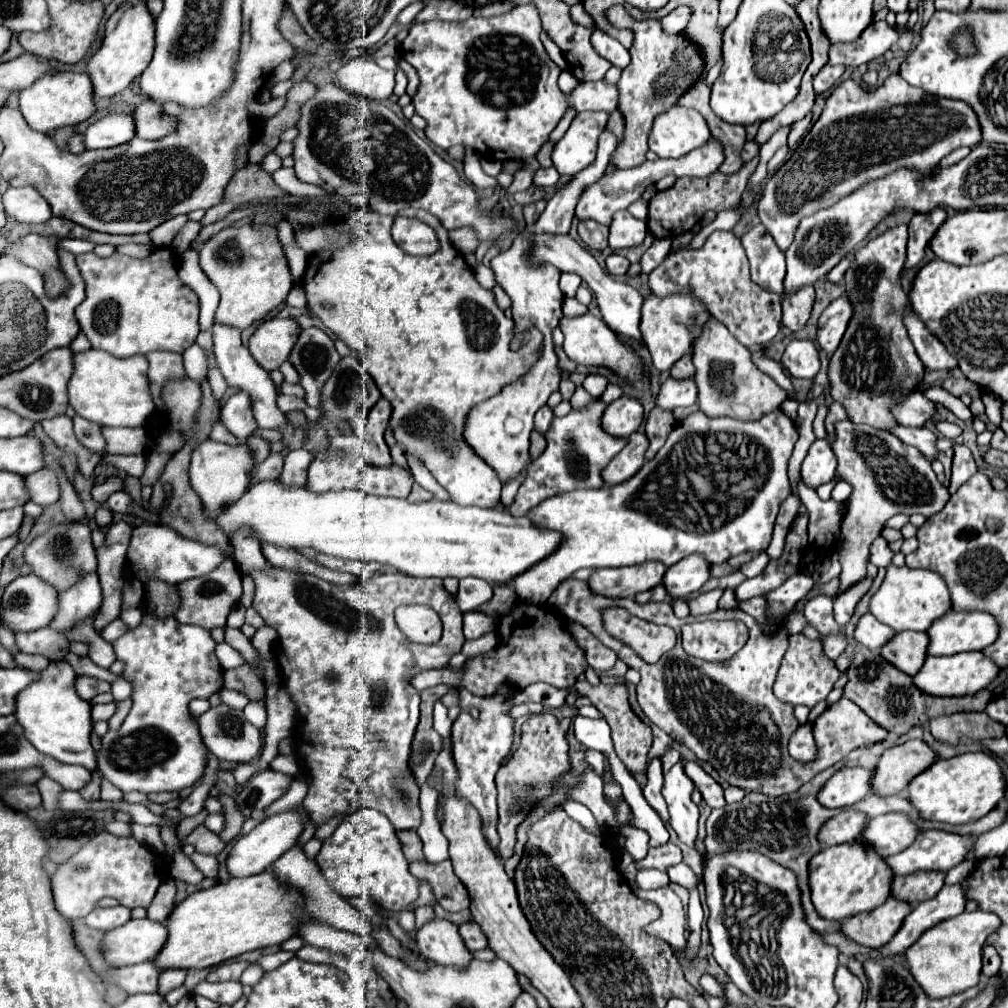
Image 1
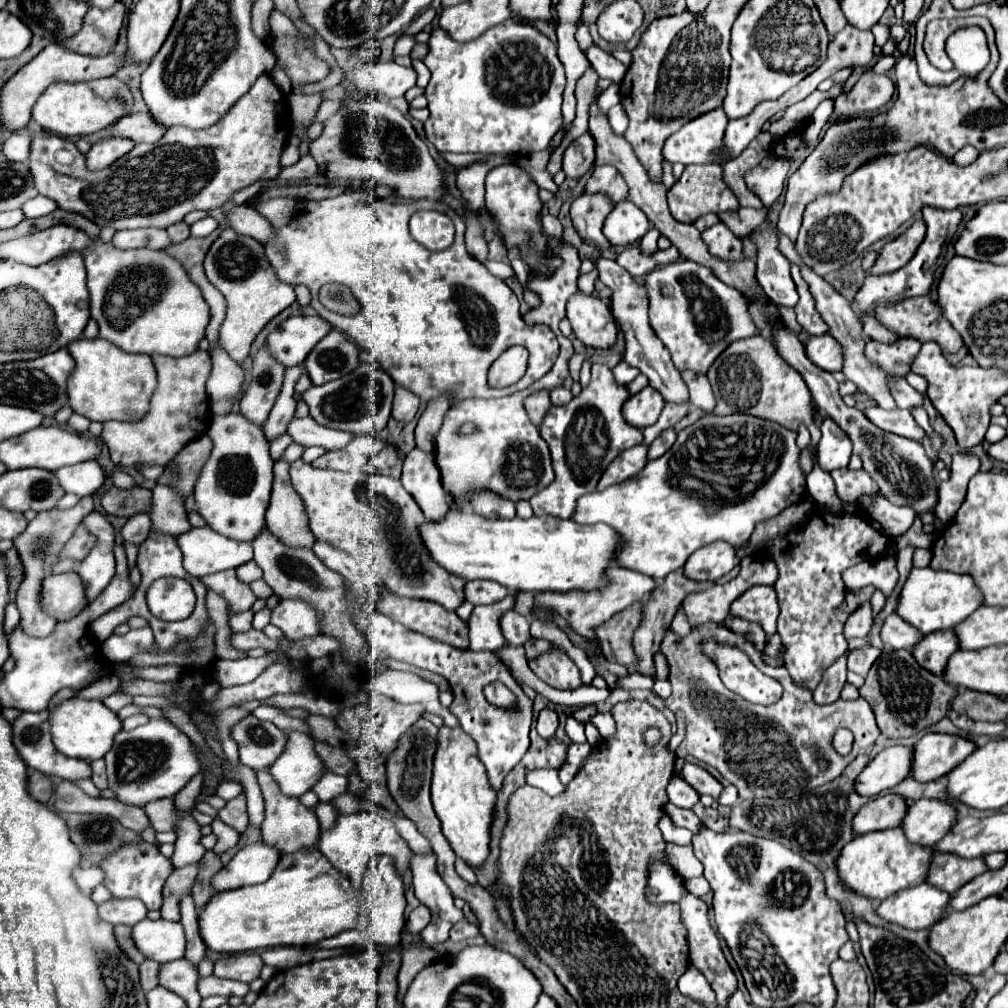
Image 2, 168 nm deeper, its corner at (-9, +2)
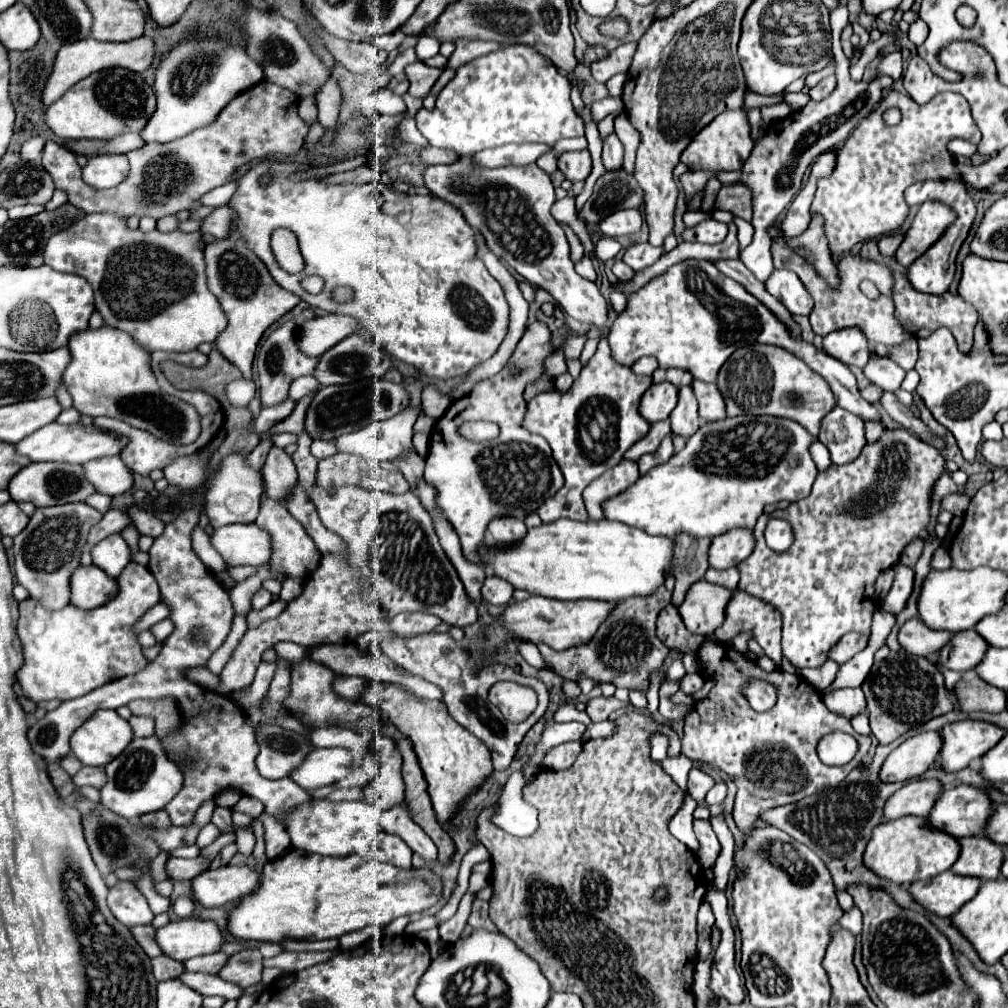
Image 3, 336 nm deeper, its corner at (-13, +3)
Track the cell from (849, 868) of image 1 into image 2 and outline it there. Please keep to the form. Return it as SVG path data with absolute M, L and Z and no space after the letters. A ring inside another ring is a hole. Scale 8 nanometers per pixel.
M900 828L876 830L856 836L850 840L850 844L846 844L846 848L842 848L842 856L838 856L838 876L842 876L842 884L852 888L852 892L870 896L874 900L884 900L904 888L922 884L930 858L932 850L908 844Z

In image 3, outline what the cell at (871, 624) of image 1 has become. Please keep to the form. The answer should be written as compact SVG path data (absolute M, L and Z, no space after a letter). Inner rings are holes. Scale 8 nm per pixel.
M914 617L902 625L898 639L908 653L932 657L952 639L952 633L930 629L926 625L922 625L922 621L918 617Z

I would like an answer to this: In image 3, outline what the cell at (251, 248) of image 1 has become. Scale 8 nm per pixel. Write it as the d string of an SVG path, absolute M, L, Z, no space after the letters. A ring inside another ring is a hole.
M220 239L206 245L206 275L210 291L218 297L222 311L228 317L228 327L214 341L214 347L242 371L244 379L252 379L252 361L260 337L274 321L294 309L300 299L298 295L278 287L266 265L262 265L262 261L242 241Z

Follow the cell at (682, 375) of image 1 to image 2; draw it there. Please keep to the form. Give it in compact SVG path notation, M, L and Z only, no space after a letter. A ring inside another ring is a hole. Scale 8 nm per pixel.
M682 372L682 380L688 386L690 392L690 402L706 412L712 412L712 408L716 406L708 376L698 376L698 372Z

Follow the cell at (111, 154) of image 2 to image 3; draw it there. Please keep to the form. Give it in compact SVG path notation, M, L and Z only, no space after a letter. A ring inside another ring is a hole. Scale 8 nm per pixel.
M98 155L90 157L82 171L86 185L94 189L110 189L126 179L130 167L126 155Z

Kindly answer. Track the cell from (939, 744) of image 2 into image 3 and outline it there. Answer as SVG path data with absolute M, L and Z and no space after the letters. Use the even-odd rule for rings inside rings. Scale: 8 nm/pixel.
M956 721L942 729L944 747L940 751L940 765L946 771L960 771L970 761L988 753L1002 737L1004 729L986 721Z

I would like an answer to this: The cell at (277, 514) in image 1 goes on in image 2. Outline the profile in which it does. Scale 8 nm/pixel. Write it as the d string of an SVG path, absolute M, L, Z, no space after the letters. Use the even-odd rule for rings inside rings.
M450 508L442 520L430 522L426 520L420 524L420 536L430 550L430 556L434 562L438 562L442 568L448 572L462 576L464 580L476 580L476 578L490 578L506 586L510 592L568 592L568 590L594 590L602 588L606 584L604 580L604 568L614 564L612 554L618 548L618 536L616 532L606 526L606 524L592 524L592 526L582 526L572 520L562 520L556 516L532 516L532 518L520 518L514 516L510 520L486 520L486 516L478 516L476 512L470 510L458 510Z

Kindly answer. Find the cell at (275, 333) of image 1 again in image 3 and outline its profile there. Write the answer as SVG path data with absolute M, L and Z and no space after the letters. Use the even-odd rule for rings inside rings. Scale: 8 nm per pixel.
M324 315L312 321L304 321L300 329L302 331L298 333L298 347L310 357L320 357L330 347L356 333L360 327L354 317Z

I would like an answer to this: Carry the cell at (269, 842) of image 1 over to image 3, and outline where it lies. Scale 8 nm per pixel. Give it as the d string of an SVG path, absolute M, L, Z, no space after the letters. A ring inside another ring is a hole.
M248 865L220 867L200 873L192 883L192 897L202 907L222 907L250 895L258 883L258 873Z

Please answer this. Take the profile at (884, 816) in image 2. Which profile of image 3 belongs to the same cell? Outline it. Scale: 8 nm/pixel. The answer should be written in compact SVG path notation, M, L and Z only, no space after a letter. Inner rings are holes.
M916 779L906 783L898 789L884 805L884 817L888 821L904 817L904 815L918 815L926 817L930 807L938 801L938 795L944 791L938 779Z

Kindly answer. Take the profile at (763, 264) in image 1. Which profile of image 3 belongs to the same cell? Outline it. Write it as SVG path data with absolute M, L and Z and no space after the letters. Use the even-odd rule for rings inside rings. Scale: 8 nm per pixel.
M776 269L766 281L766 291L776 297L792 315L810 315L814 299L804 289L798 275L786 269Z

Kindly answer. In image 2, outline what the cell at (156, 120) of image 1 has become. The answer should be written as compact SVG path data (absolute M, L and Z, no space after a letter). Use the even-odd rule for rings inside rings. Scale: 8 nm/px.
M134 112L118 120L112 128L114 136L130 138L134 142L156 142L162 138L166 128L158 124L148 112Z

